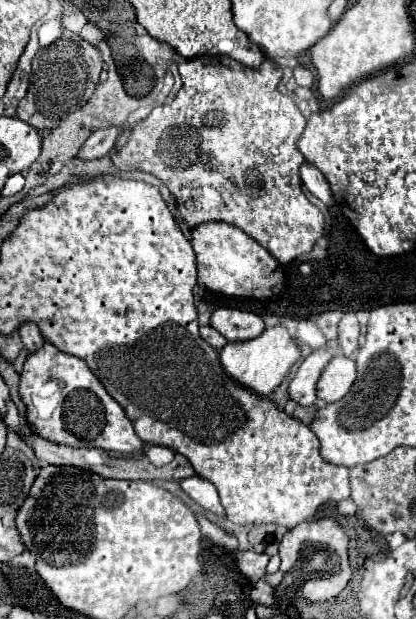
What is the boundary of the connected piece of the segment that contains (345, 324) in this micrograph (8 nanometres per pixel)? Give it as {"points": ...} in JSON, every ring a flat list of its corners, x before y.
{"points":[[347,313,339,323,339,339,337,339,341,351,347,357,353,355,355,349,359,347,359,335,361,335,361,329,359,329,355,313]]}

